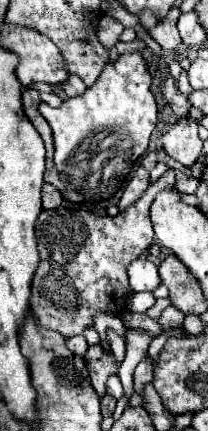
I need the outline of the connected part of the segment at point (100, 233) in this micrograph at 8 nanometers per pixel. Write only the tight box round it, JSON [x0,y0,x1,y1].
[30,170,174,338]

